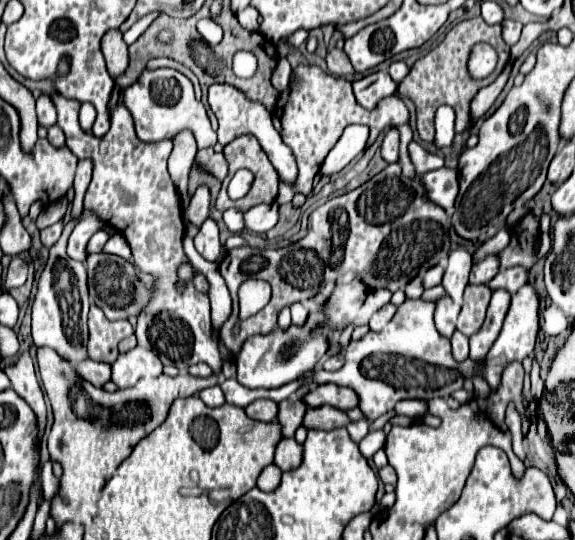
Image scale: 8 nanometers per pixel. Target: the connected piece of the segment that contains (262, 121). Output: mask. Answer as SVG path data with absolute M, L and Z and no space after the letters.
M213 84L209 88L209 106L211 106L211 110L215 112L215 116L219 120L217 134L219 134L219 142L223 146L229 144L231 140L235 140L241 134L253 134L259 140L259 144L265 150L265 154L269 156L271 164L275 166L281 182L287 182L287 184L293 184L295 182L295 178L297 178L297 162L295 162L295 156L285 146L285 142L281 140L281 134L275 130L269 110L261 102L247 100L237 88L231 88L229 84Z

